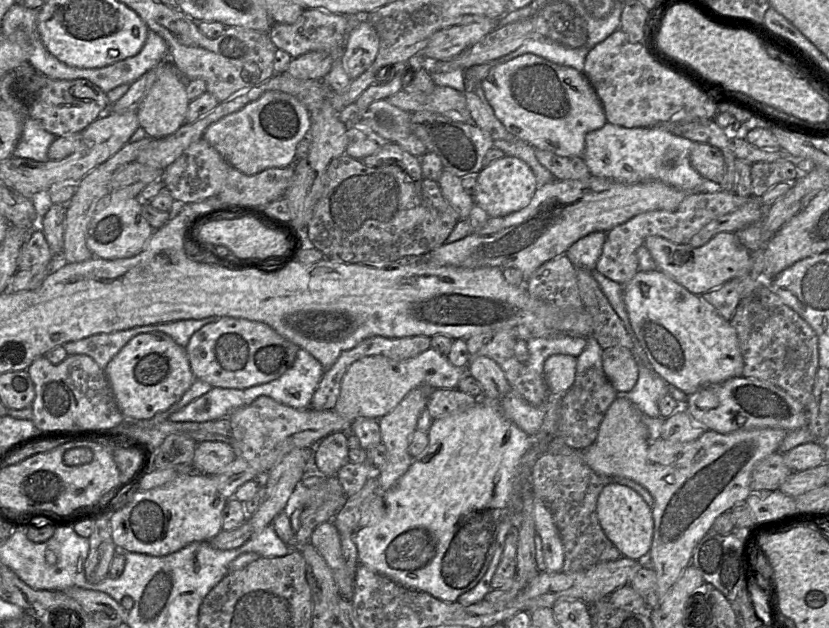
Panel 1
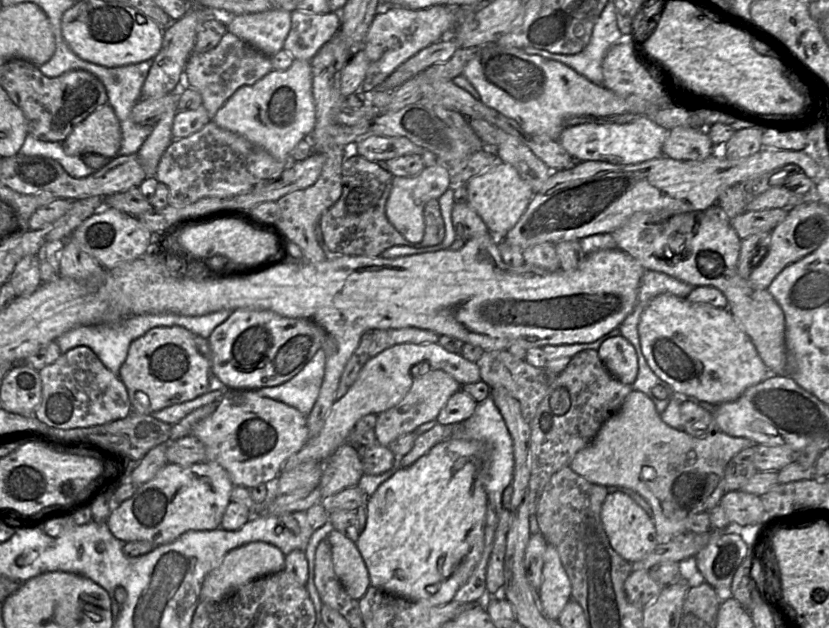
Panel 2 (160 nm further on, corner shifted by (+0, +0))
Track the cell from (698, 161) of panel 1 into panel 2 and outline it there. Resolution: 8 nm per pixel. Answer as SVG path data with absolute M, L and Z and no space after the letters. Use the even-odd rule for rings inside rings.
M679 126L669 132L662 154L675 160L704 160L714 153L705 128Z

